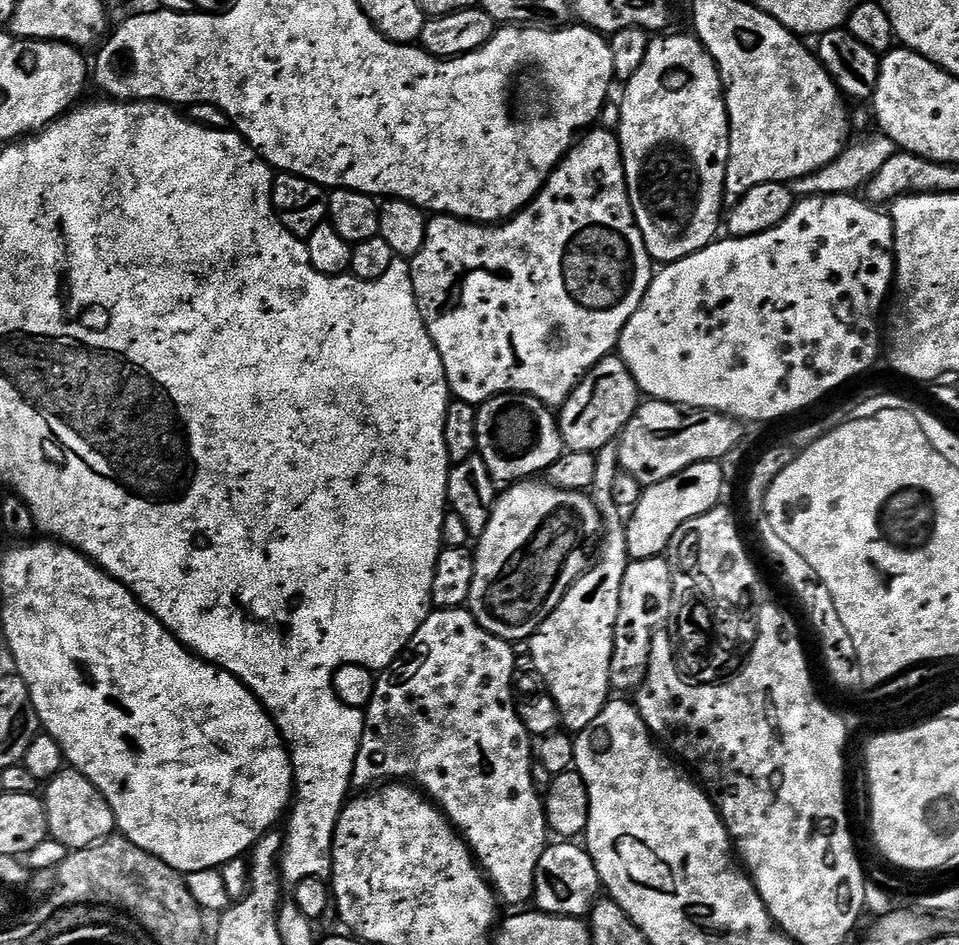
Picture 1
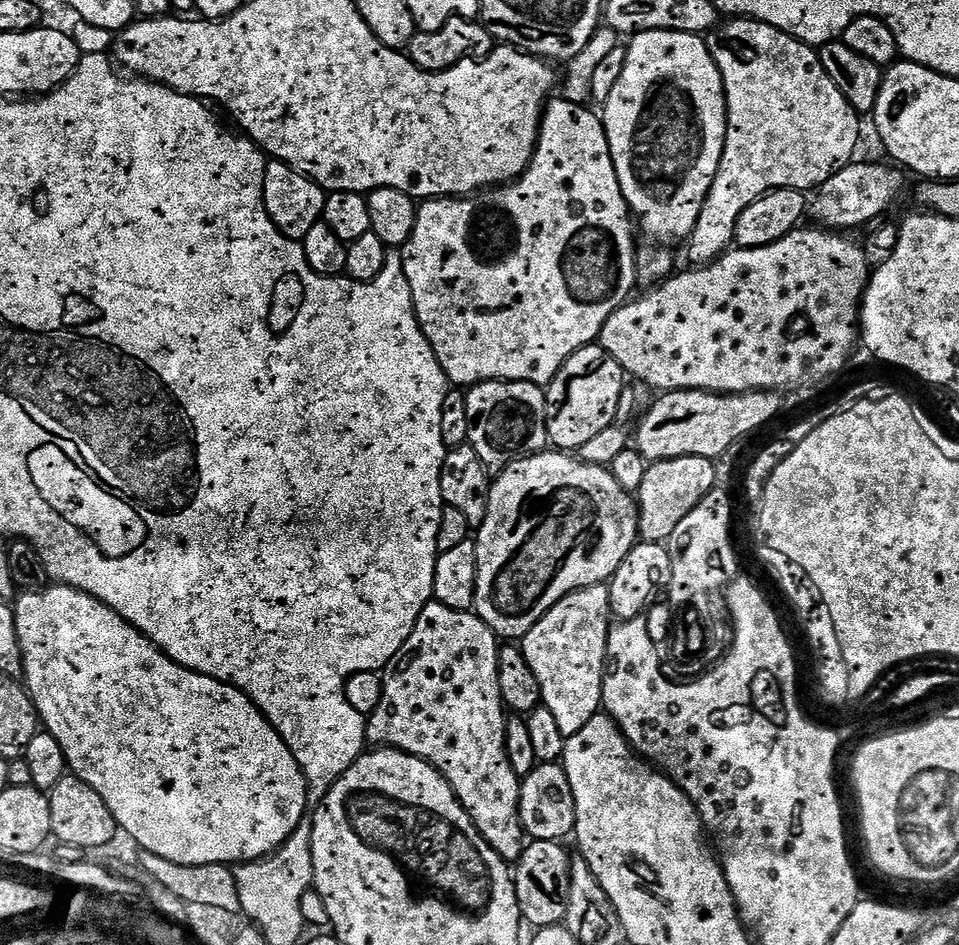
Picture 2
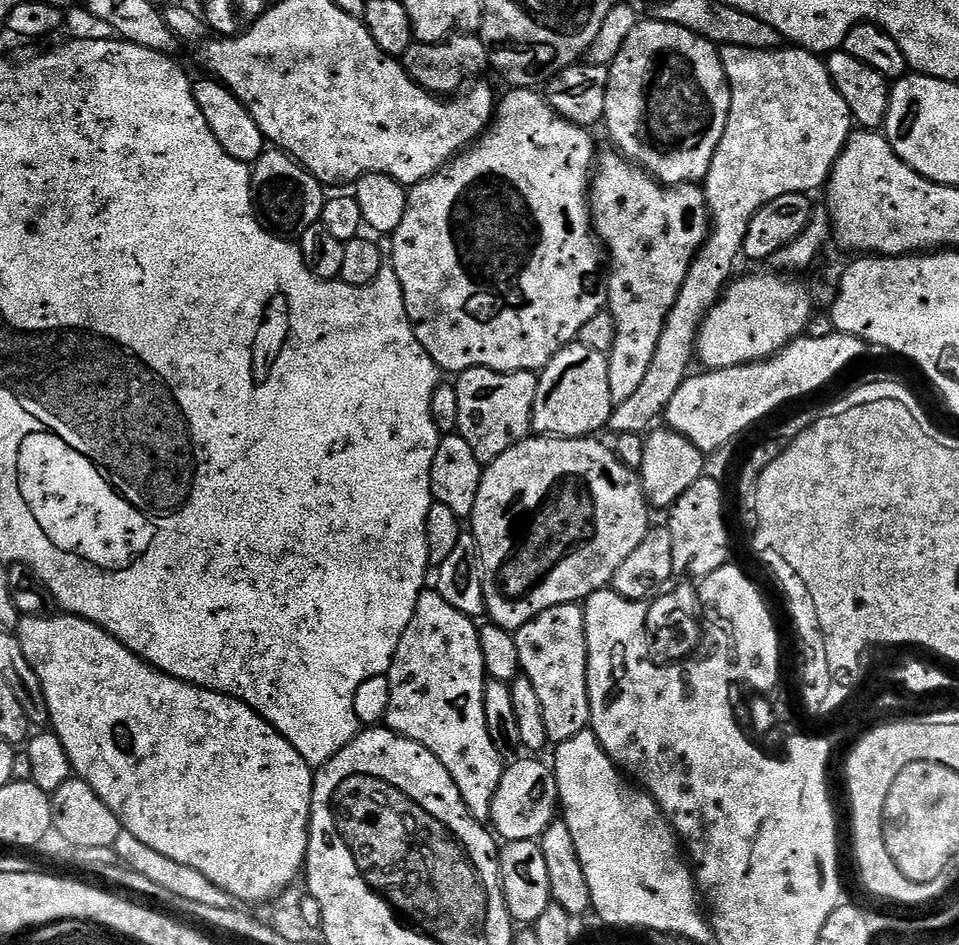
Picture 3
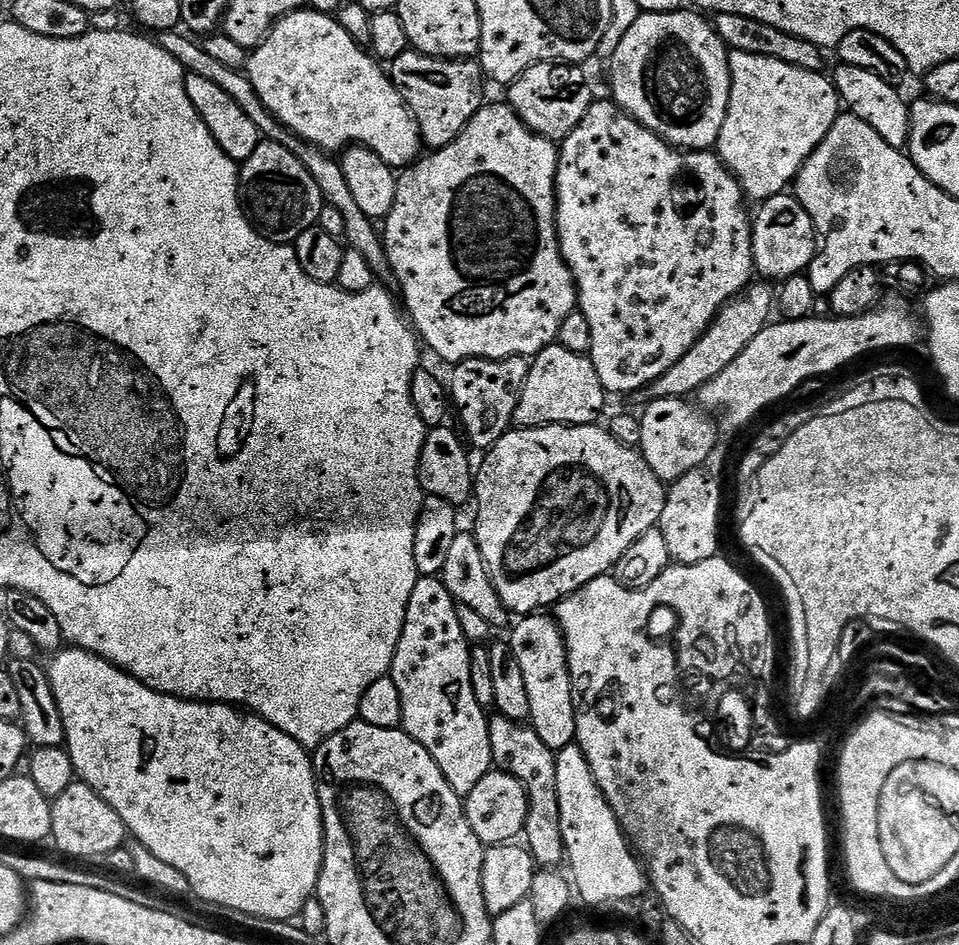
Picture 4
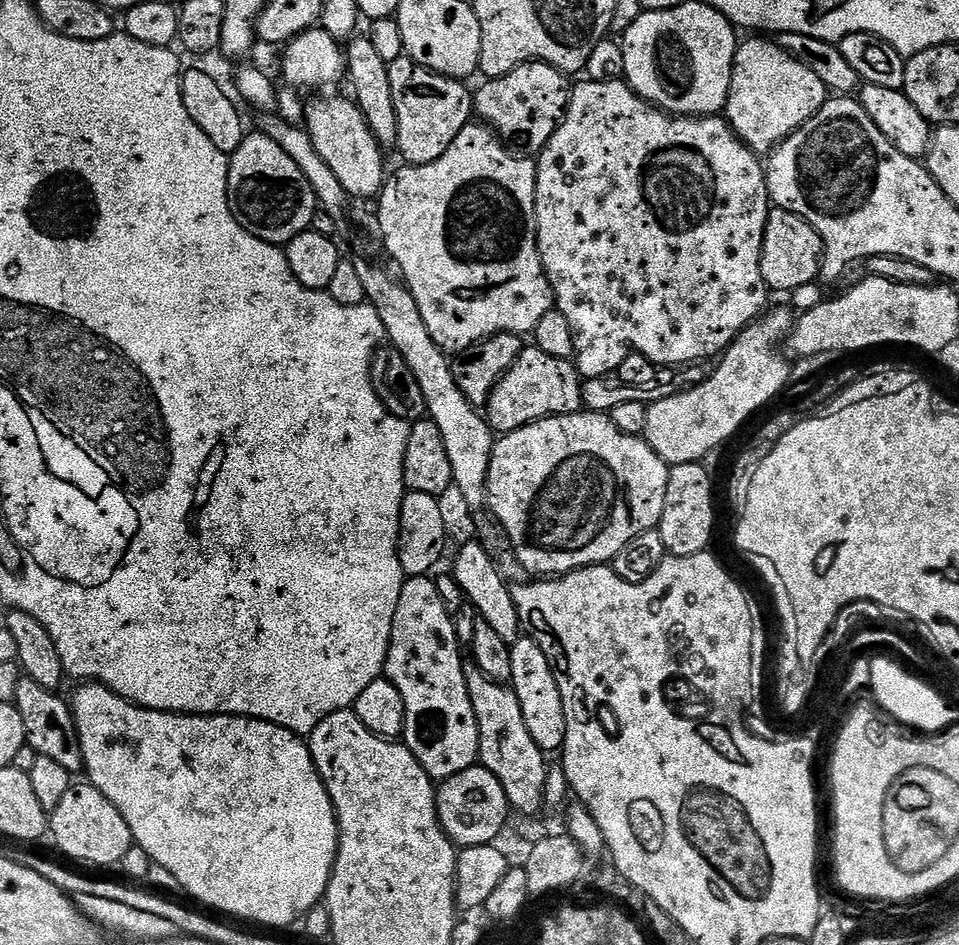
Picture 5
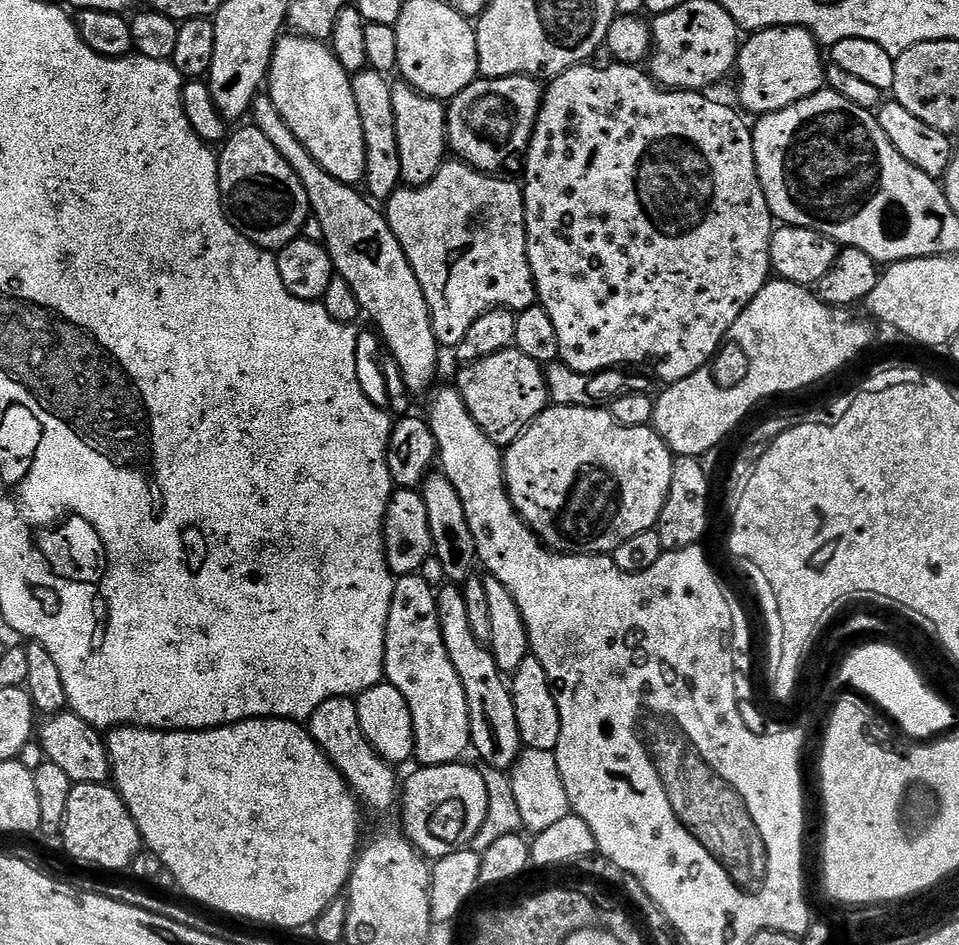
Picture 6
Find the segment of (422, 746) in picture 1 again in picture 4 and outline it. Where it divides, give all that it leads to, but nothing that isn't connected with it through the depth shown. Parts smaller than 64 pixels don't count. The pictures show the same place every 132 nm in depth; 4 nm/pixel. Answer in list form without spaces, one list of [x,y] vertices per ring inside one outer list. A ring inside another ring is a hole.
[[[421,576],[406,606],[406,622],[394,654],[391,677],[402,694],[402,727],[438,762],[452,789],[466,797],[488,772],[493,771],[489,713],[484,713],[472,681],[470,641],[458,622],[458,601],[446,590],[443,579]]]

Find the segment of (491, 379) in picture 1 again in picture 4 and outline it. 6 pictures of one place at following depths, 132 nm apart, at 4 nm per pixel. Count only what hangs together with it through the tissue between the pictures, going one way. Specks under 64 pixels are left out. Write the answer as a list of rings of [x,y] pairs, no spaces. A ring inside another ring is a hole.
[[[488,102],[478,109],[474,118],[470,118],[462,134],[458,134],[458,138],[454,138],[450,146],[437,148],[426,156],[417,159],[415,164],[399,173],[394,206],[382,224],[382,239],[388,255],[388,267],[391,275],[396,275],[396,280],[400,283],[399,295],[410,317],[411,327],[425,345],[428,343],[442,359],[449,360],[449,365],[452,366],[462,363],[463,360],[511,361],[513,358],[520,358],[516,356],[535,358],[541,350],[557,343],[562,322],[566,322],[566,318],[570,318],[570,314],[578,308],[576,279],[572,276],[568,263],[562,258],[560,239],[556,233],[556,171],[560,157],[557,145],[544,136],[531,132],[520,121],[520,115],[513,110],[511,104]]]

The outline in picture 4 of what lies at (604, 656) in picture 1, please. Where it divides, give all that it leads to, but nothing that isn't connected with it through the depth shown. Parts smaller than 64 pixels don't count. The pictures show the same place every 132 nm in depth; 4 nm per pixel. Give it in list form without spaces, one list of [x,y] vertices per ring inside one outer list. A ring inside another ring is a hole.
[[[548,614],[519,617],[511,625],[511,632],[510,643],[514,650],[514,658],[518,658],[518,666],[526,678],[526,694],[530,697],[530,726],[536,731],[538,738],[546,742],[548,748],[555,753],[561,752],[576,738],[572,679],[564,635],[560,633],[559,624]]]

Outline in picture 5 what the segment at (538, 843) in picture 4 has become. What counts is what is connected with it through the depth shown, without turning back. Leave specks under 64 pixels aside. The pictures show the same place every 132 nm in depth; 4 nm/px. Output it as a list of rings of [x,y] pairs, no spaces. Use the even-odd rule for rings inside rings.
[[[471,662],[465,663],[464,677],[466,686],[470,694],[472,709],[478,722],[480,731],[480,758],[479,763],[485,768],[489,768],[502,782],[502,790],[506,790],[506,798],[513,809],[521,817],[535,817],[540,811],[539,808],[545,807],[544,790],[546,788],[546,774],[550,764],[546,762],[546,753],[530,738],[530,730],[526,730],[526,718],[522,718],[522,706],[518,706],[518,698],[515,692],[507,683],[499,680],[491,680],[488,676],[483,676],[478,665]]]

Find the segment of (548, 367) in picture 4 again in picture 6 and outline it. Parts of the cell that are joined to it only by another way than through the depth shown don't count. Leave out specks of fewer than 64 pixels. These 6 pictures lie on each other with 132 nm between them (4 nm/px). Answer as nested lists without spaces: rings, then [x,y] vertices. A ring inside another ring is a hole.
[[[515,346],[504,348],[498,354],[463,365],[454,380],[454,387],[460,391],[470,418],[501,450],[507,449],[523,434],[532,421],[537,420],[549,407],[545,369],[534,358],[526,358]]]

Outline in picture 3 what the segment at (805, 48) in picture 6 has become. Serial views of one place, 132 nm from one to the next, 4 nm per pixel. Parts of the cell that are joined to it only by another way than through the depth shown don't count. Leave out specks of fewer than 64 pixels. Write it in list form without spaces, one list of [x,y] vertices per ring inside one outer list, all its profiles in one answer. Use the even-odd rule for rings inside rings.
[[[729,44],[723,45],[719,53],[728,79],[730,110],[722,142],[718,142],[718,150],[714,150],[710,170],[702,181],[704,196],[708,199],[710,235],[692,260],[686,282],[682,282],[682,290],[666,318],[662,338],[658,338],[658,350],[654,350],[654,362],[650,362],[646,375],[642,377],[642,382],[638,390],[634,390],[633,396],[612,409],[612,417],[608,419],[607,427],[613,428],[613,433],[616,434],[647,433],[657,423],[655,420],[659,421],[663,417],[664,411],[670,406],[670,398],[674,398],[674,393],[678,391],[678,386],[682,386],[682,382],[688,379],[688,367],[692,360],[694,364],[698,356],[696,338],[708,311],[718,303],[733,279],[732,267],[735,266],[736,259],[741,259],[746,230],[750,230],[754,214],[758,214],[762,206],[774,202],[774,198],[782,198],[782,194],[812,194],[815,188],[823,189],[832,174],[832,167],[836,165],[836,159],[848,145],[854,131],[850,106],[846,106],[846,98],[838,94],[828,73],[827,63],[817,53],[807,52],[799,46],[750,50],[746,46]]]

